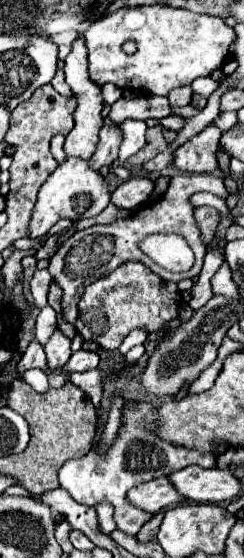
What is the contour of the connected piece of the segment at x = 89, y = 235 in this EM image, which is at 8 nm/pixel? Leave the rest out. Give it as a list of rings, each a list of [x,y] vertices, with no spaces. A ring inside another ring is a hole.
[[[178,174],[172,178],[170,186],[168,186],[168,192],[158,200],[154,202],[152,206],[146,206],[146,208],[140,208],[136,210],[134,214],[122,218],[122,220],[116,220],[112,224],[100,224],[100,226],[90,226],[86,230],[80,230],[76,232],[68,242],[62,244],[62,248],[52,256],[50,260],[50,274],[52,278],[58,282],[58,286],[62,288],[62,316],[68,324],[74,324],[76,322],[76,316],[78,316],[78,300],[80,300],[80,294],[84,292],[84,288],[92,282],[96,282],[98,278],[104,278],[108,276],[112,270],[116,270],[120,264],[124,262],[142,262],[144,266],[148,266],[154,274],[158,274],[160,278],[164,280],[172,280],[172,282],[180,282],[184,278],[194,278],[200,274],[200,268],[202,268],[202,262],[204,262],[204,254],[206,254],[206,244],[200,240],[200,230],[196,226],[196,220],[194,220],[194,206],[190,202],[190,196],[196,194],[196,192],[212,192],[220,198],[226,198],[228,192],[224,188],[224,182],[222,178],[218,176],[212,176],[212,174]],[[154,232],[176,232],[180,236],[186,238],[188,246],[192,248],[194,256],[196,256],[196,262],[194,266],[188,270],[188,272],[182,272],[182,274],[174,274],[174,272],[168,272],[160,266],[156,266],[146,254],[142,254],[138,250],[138,242],[148,236],[148,234],[154,234]]]

